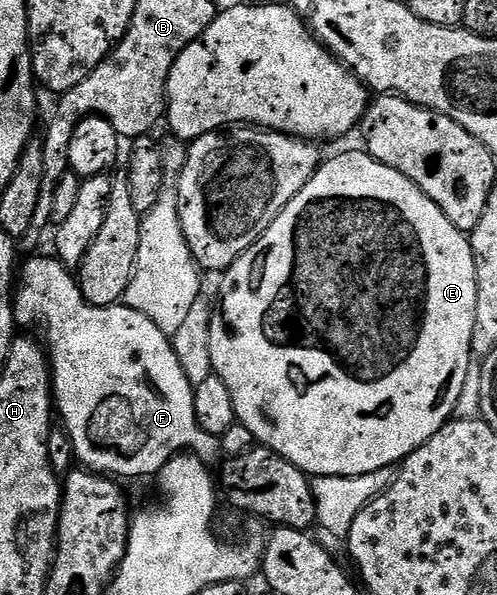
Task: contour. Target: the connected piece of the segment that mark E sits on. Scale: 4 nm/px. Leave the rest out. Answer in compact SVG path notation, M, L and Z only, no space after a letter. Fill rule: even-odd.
M365 150L342 152L339 156L332 157L327 164L326 161L319 163L314 172L314 177L306 183L304 190L300 190L300 194L296 194L296 198L292 198L292 202L288 202L288 206L280 214L280 218L276 218L276 222L272 222L272 226L268 226L268 230L256 241L253 248L244 253L231 268L226 269L221 280L222 305L217 305L216 311L211 318L210 346L213 375L219 376L224 382L224 386L228 386L228 394L232 394L232 402L238 415L237 423L239 425L243 424L258 439L255 441L261 447L271 448L273 452L285 458L288 463L295 464L307 476L311 478L317 476L359 476L360 474L372 474L381 468L394 468L401 465L402 461L409 458L420 446L424 446L429 442L444 425L450 423L455 415L454 407L464 390L464 382L468 378L468 370L472 363L470 347L472 346L474 327L476 326L476 286L478 285L476 282L474 251L470 249L467 233L461 232L442 213L440 206L436 206L436 202L432 202L432 198L425 196L412 181L404 178L404 174L400 174L396 170L384 166L380 161L374 160Z

